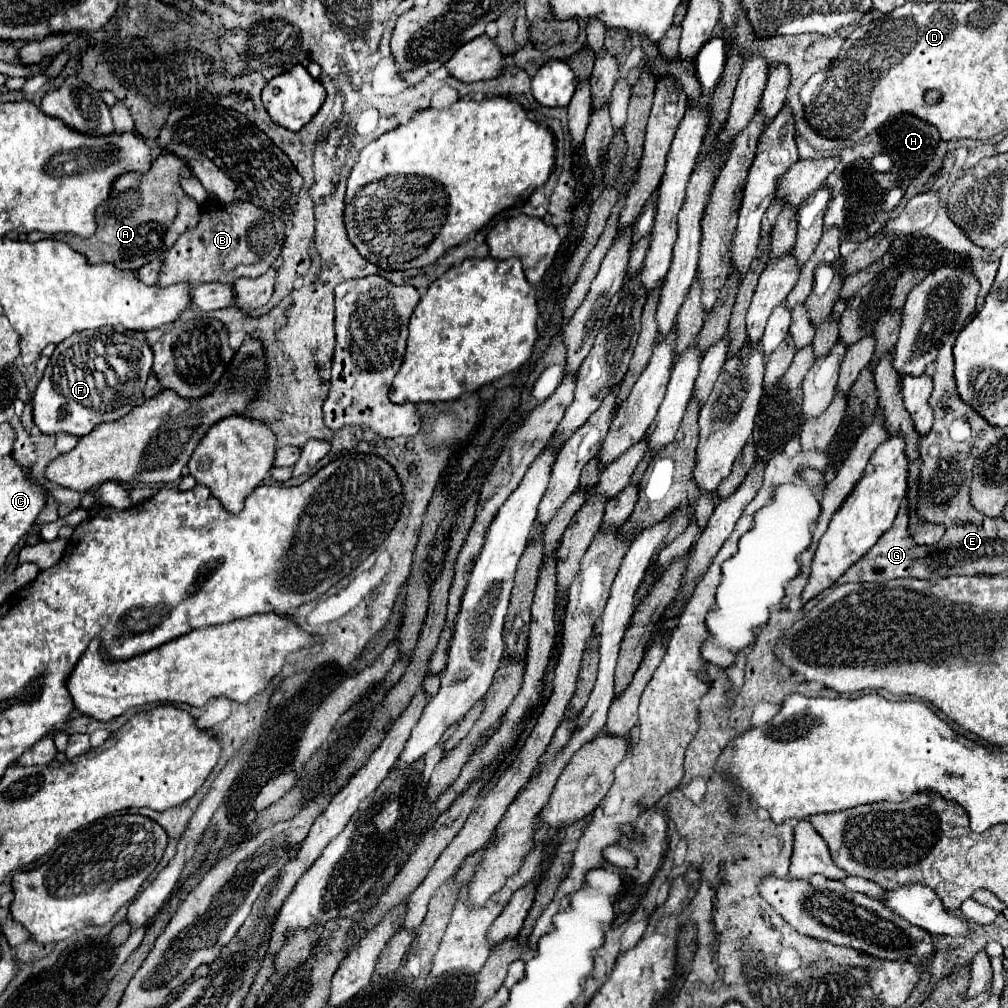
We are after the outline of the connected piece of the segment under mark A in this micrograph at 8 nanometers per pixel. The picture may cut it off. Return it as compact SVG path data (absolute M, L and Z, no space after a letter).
M172 152L160 154L150 172L126 174L114 182L108 206L98 208L98 230L94 236L90 236L90 240L64 232L54 234L52 238L64 240L72 250L84 254L90 264L112 262L122 270L138 270L144 264L158 260L184 232L198 226L200 206L184 192L180 184L180 180L190 174L190 164L184 158L174 156Z

